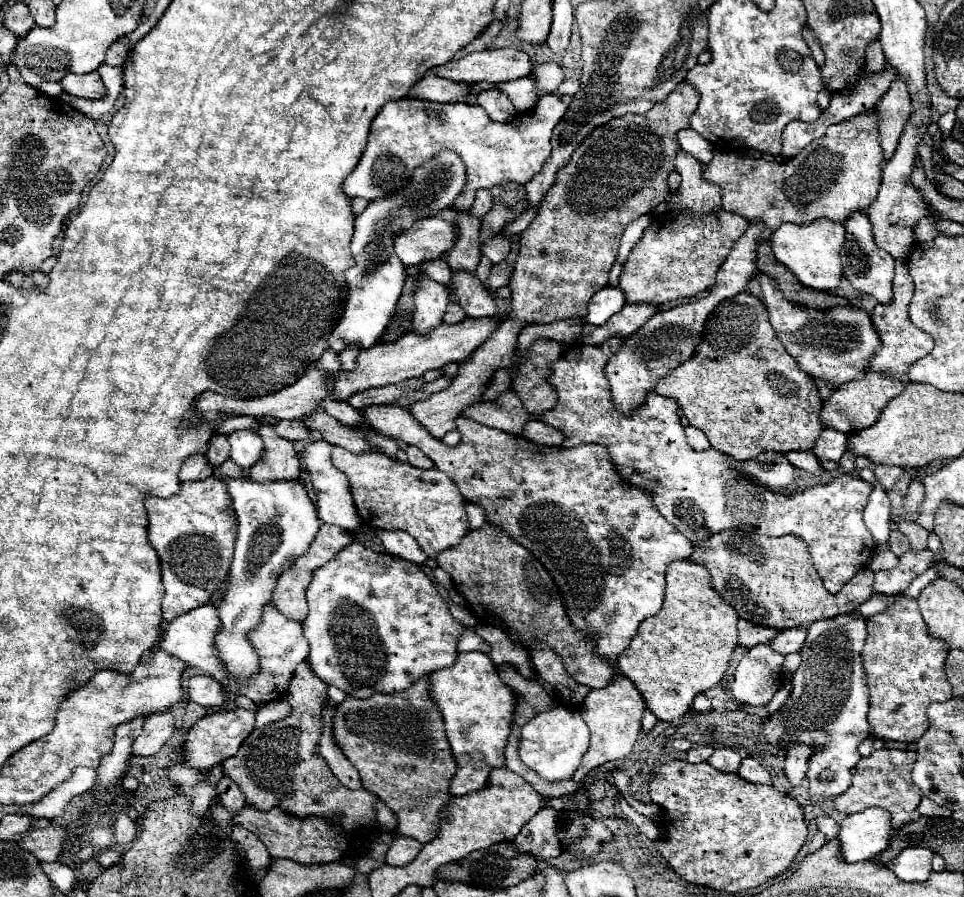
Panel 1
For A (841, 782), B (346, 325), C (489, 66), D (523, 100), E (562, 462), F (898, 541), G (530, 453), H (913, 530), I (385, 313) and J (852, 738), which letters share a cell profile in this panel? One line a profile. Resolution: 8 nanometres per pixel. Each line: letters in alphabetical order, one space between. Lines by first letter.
A J
B I
C
D
E G
F
H

